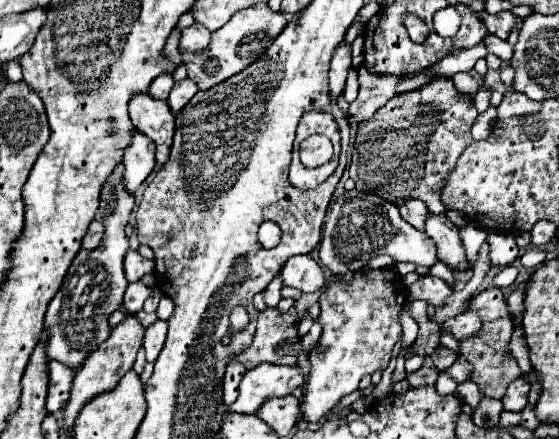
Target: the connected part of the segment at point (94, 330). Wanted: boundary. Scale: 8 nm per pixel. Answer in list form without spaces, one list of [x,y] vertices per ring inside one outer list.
[[[117,164],[101,189],[99,210],[105,215],[103,244],[91,252],[83,248],[79,250],[73,264],[69,266],[63,286],[51,300],[45,316],[45,328],[49,332],[47,354],[53,360],[59,360],[71,366],[73,370],[79,368],[85,362],[85,358],[109,338],[111,328],[107,324],[107,318],[111,312],[121,308],[123,294],[129,284],[123,274],[123,256],[129,248],[129,242],[125,236],[125,224],[129,222],[131,210],[135,206],[135,198],[131,192],[127,192],[123,184],[123,170],[125,166]]]

